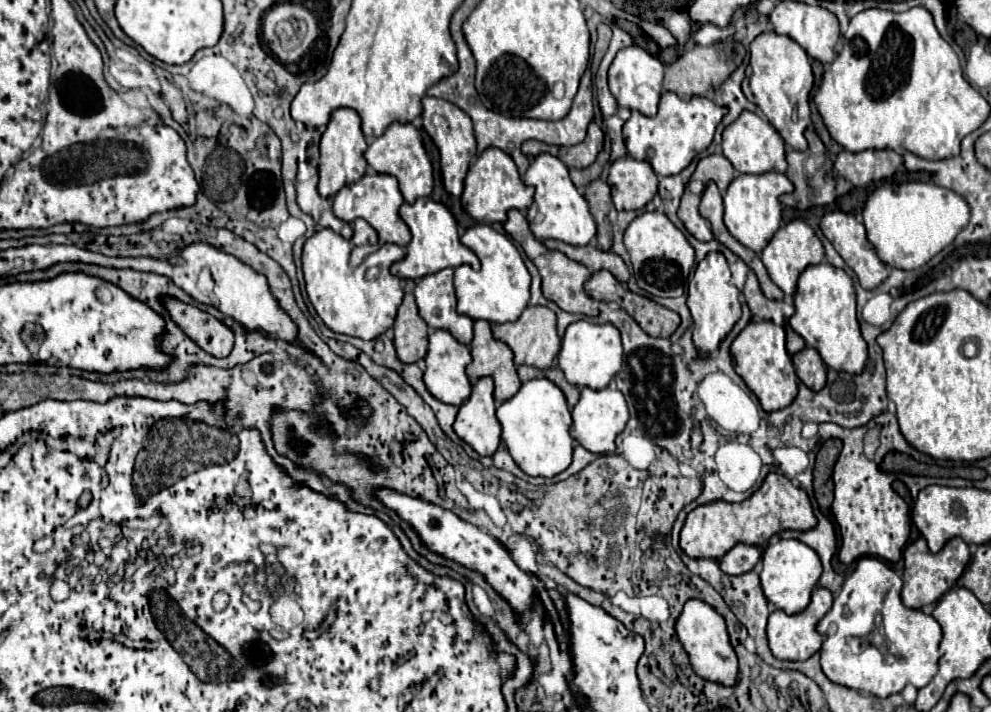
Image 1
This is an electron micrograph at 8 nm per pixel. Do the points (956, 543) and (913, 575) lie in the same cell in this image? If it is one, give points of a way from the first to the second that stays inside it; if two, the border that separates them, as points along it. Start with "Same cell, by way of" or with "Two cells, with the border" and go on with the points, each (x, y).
Same cell, by way of (929, 562)

